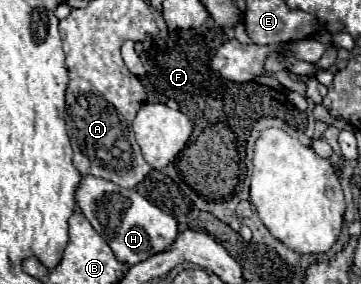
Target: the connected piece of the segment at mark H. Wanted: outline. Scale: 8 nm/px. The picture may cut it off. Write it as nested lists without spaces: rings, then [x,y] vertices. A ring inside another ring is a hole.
[[[84,176],[78,186],[76,200],[94,230],[108,242],[118,262],[124,262],[128,266],[134,266],[146,258],[152,258],[154,254],[170,250],[178,236],[178,224],[170,214],[150,204],[136,190],[122,188],[108,180]]]

